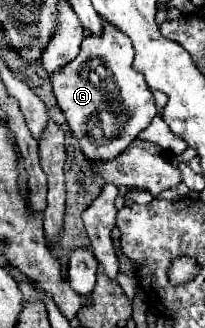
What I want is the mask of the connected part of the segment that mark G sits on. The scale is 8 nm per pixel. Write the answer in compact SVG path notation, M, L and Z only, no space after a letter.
M106 24L100 36L90 36L82 40L80 54L70 64L66 64L64 68L60 68L60 72L54 72L50 76L58 106L64 110L66 122L72 128L74 136L78 138L80 148L88 160L112 160L118 154L122 154L158 112L154 104L154 96L144 76L140 76L140 72L132 68L132 58L134 58L132 42L122 32Z

